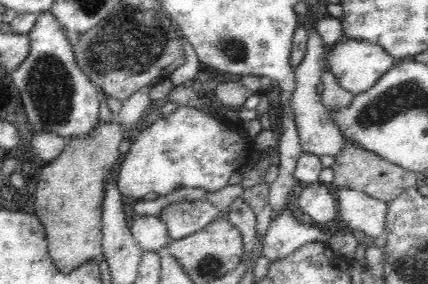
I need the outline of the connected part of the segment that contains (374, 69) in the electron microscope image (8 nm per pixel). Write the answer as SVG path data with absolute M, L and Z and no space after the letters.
M356 39L334 44L326 55L328 71L354 96L374 86L395 61L380 45Z

